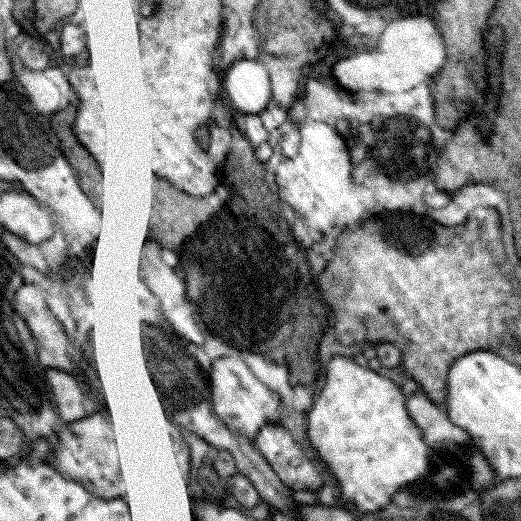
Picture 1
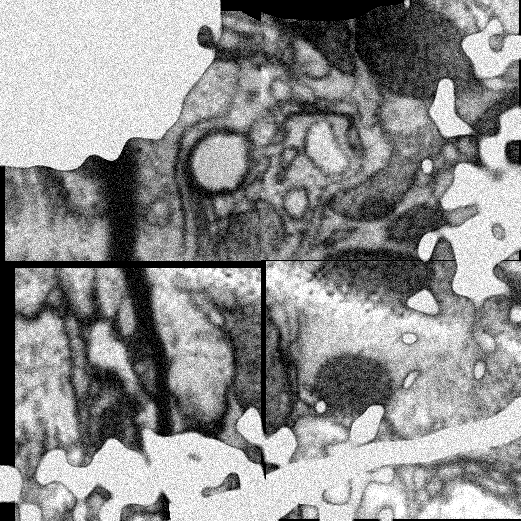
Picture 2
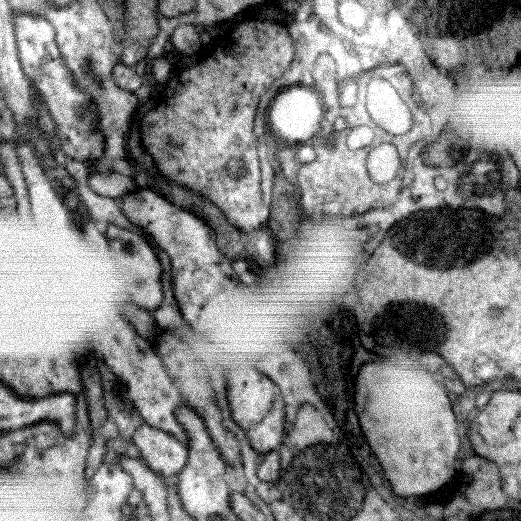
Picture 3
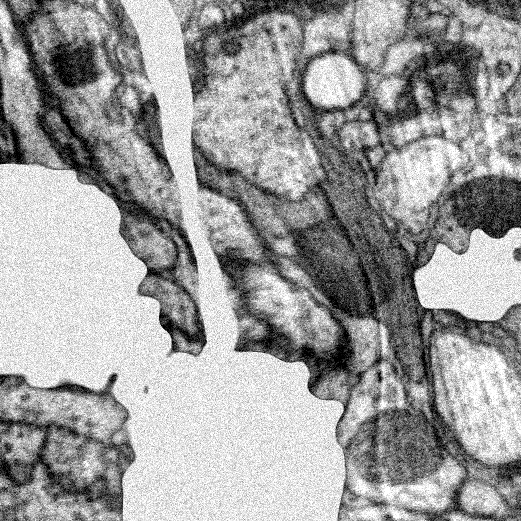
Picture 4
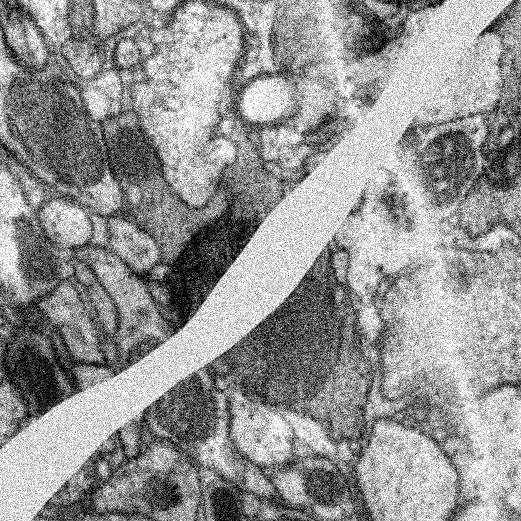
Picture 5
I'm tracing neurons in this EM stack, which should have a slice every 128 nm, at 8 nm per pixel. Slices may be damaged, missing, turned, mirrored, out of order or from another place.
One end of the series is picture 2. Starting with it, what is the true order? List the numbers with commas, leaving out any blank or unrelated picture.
2, 3, 4, 1, 5

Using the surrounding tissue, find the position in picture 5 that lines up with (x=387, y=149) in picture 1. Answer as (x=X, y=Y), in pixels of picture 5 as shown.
(x=425, y=174)

